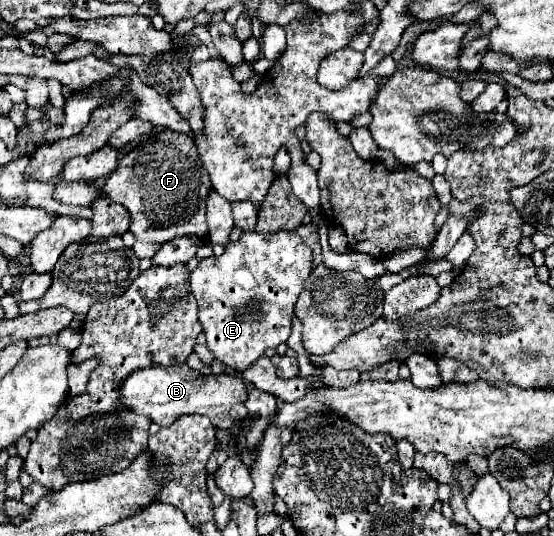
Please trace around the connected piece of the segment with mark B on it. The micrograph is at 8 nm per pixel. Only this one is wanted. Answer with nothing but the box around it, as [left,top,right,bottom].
[120,365,248,429]

